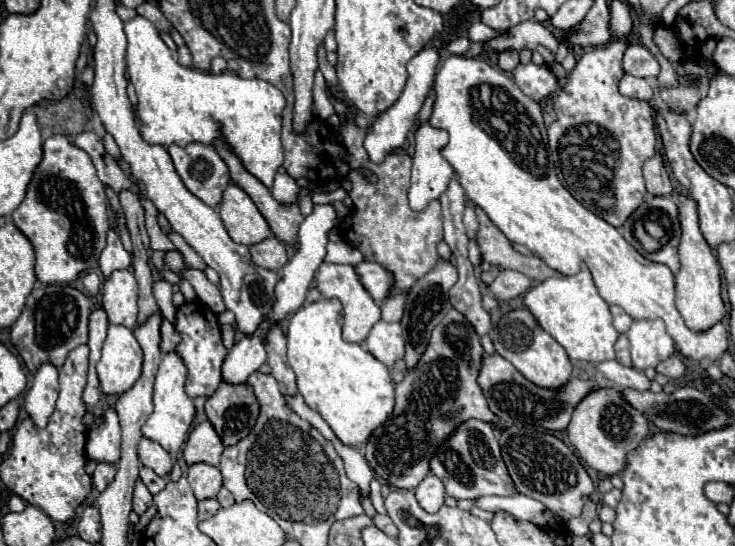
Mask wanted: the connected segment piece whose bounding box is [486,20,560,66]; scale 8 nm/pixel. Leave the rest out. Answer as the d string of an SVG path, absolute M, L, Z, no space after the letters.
M528 20L528 22L516 24L504 36L490 40L486 44L486 50L500 52L500 50L506 50L506 48L514 48L514 50L530 48L530 50L538 50L542 54L544 62L554 66L558 44L560 44L560 40L548 28L544 28L540 22Z

